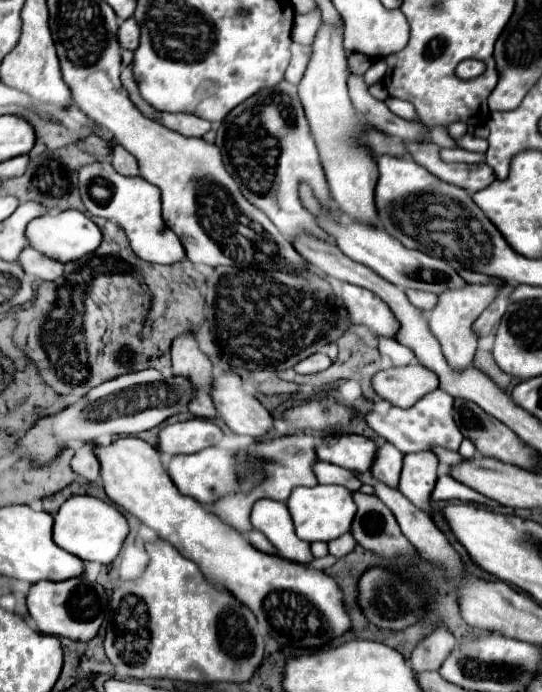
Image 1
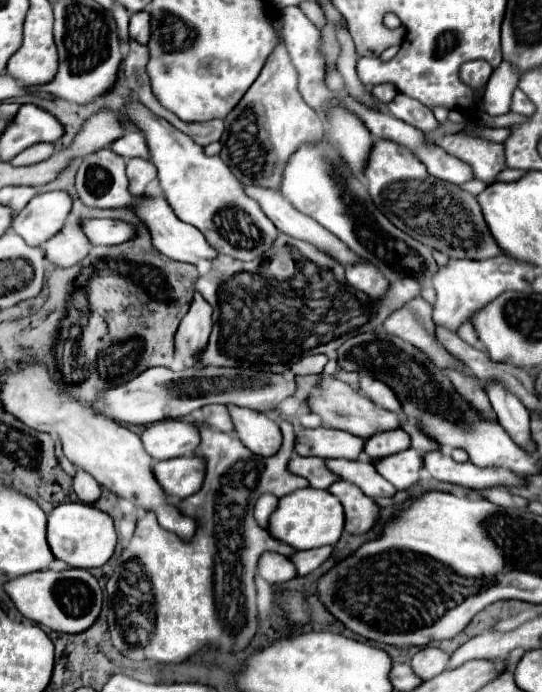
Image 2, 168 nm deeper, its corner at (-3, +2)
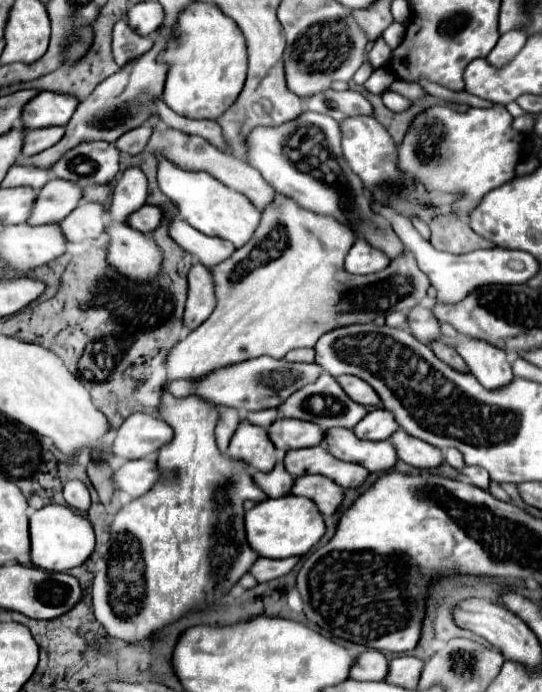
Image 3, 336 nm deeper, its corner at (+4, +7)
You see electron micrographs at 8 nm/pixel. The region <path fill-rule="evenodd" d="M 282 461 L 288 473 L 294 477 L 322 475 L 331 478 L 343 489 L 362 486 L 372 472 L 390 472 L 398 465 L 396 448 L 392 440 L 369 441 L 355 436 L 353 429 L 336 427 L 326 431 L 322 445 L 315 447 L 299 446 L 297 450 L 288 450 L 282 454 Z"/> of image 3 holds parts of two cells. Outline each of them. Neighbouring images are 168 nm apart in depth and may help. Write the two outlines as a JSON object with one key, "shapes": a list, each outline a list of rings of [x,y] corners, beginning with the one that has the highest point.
{"shapes":[[[[344,427],[327,430],[322,445],[333,457],[359,464],[369,473],[390,472],[399,461],[392,440],[362,440],[355,436],[353,429]]],[[[323,445],[299,446],[297,450],[288,450],[282,454],[282,461],[288,473],[294,477],[322,475],[331,478],[343,489],[360,487],[369,476],[363,466],[333,457]]]]}

